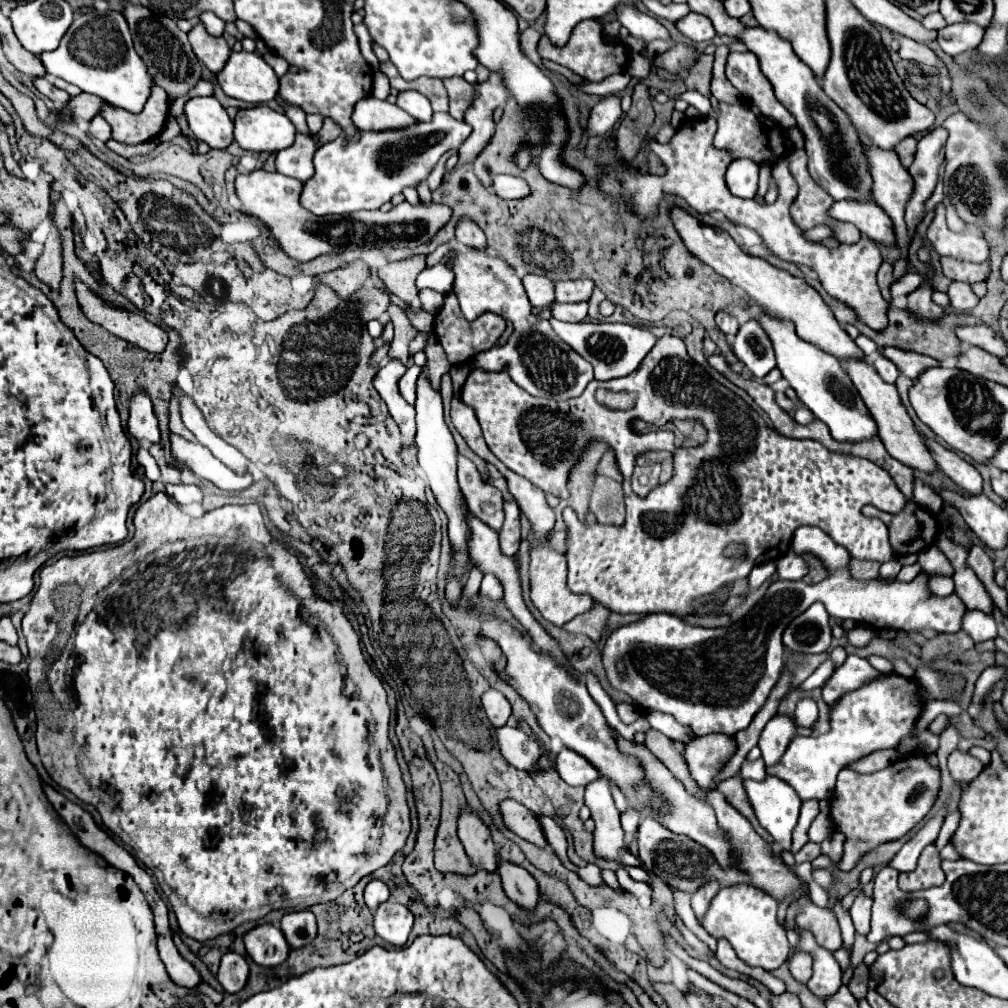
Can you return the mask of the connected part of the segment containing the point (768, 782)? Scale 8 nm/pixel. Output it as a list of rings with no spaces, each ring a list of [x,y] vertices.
[[[766,776],[762,782],[744,780],[744,788],[750,804],[754,806],[758,822],[788,852],[790,836],[802,804],[802,800],[796,796],[796,790],[776,776]]]

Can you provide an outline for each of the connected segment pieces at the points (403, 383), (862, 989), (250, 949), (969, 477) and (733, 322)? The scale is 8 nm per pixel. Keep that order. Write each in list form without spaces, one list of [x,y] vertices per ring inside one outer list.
[[[410,366],[406,374],[400,378],[400,394],[408,404],[414,404],[416,400],[416,378],[420,374],[420,366]]]
[[[862,962],[860,966],[856,966],[850,982],[848,982],[848,988],[850,992],[858,998],[858,1000],[864,1000],[866,998],[866,992],[868,992],[868,980],[870,980],[870,974],[868,974],[868,968],[866,964]]]
[[[262,924],[252,928],[244,936],[246,952],[248,956],[258,964],[266,968],[280,966],[290,952],[290,946],[282,934],[282,930],[274,924]]]
[[[926,438],[926,444],[928,444],[934,460],[938,462],[940,470],[946,476],[950,476],[968,496],[972,496],[972,494],[978,496],[982,492],[982,476],[970,462],[966,462],[956,452],[952,452],[950,448],[944,448],[942,444],[938,444],[930,438]]]
[[[722,310],[716,314],[716,324],[718,324],[718,328],[720,328],[724,334],[736,334],[736,332],[738,332],[738,320],[736,320],[734,316],[722,312]]]

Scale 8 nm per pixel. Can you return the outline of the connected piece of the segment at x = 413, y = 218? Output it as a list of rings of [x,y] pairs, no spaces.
[[[254,170],[250,174],[236,176],[236,196],[242,204],[242,214],[260,220],[272,238],[280,244],[286,256],[290,256],[296,262],[308,262],[320,254],[328,252],[342,252],[342,250],[362,250],[370,248],[370,242],[374,246],[390,246],[390,248],[416,248],[424,242],[428,242],[450,218],[452,210],[442,204],[418,204],[410,206],[408,202],[402,202],[394,206],[390,212],[360,212],[360,216],[326,216],[318,218],[312,216],[306,208],[300,206],[298,200],[294,200],[294,184],[290,184],[290,178],[278,176],[276,186],[272,186],[276,196],[266,196],[266,170]]]

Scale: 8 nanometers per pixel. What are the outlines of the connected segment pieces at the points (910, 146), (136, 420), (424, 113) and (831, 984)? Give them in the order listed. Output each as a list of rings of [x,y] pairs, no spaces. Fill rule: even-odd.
[[[914,136],[904,138],[904,140],[896,146],[896,154],[900,156],[900,160],[902,160],[902,164],[904,164],[904,166],[912,164],[914,154],[916,154],[916,138],[914,138]]]
[[[138,392],[132,398],[130,418],[128,418],[128,432],[138,442],[148,442],[148,444],[158,444],[160,442],[158,420],[152,412],[152,402],[144,392]]]
[[[410,90],[408,92],[400,92],[398,98],[396,98],[396,106],[406,110],[410,116],[414,116],[420,122],[432,118],[430,100],[424,98],[424,94],[420,94],[420,92],[410,92]]]
[[[816,948],[816,952],[814,952],[814,974],[806,986],[818,998],[832,996],[842,986],[840,964],[834,960],[834,956],[828,950]]]

